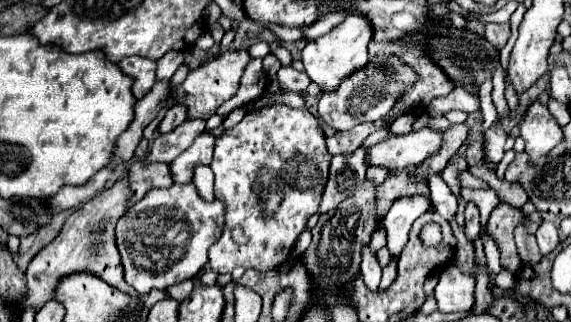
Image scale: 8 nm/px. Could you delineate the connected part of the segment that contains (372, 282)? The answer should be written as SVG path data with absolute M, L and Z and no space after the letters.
M366 244L362 248L362 264L360 264L360 270L362 270L362 276L364 276L364 282L370 290L378 290L378 284L380 284L380 278L382 278L382 268L378 264L378 258L376 254L370 250L370 246Z

